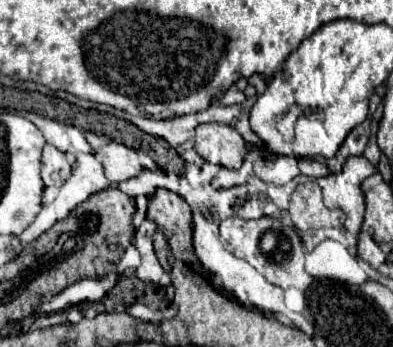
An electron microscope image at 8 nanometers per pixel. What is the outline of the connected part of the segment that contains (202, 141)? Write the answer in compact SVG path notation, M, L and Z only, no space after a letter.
M212 122L196 128L196 152L210 164L240 168L248 146L232 126Z

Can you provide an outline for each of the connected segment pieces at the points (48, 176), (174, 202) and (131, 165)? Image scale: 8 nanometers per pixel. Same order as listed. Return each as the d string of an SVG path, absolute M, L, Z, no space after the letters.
M46 144L42 152L42 180L50 193L44 193L44 203L50 203L56 198L68 176L70 176L70 164L66 160L66 154L60 152L56 146Z
M160 188L148 199L147 218L164 232L172 254L202 274L202 264L192 250L192 212L188 202L182 196Z
M86 132L86 138L88 138L94 154L100 158L106 178L110 182L118 184L122 180L134 178L142 170L136 150L132 150L124 144L118 144L108 136L98 136L94 132Z

